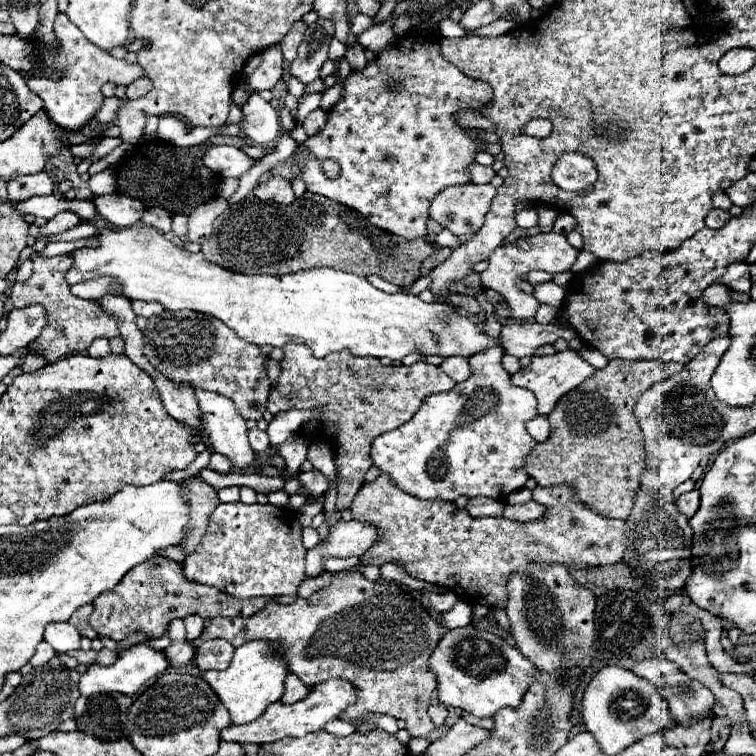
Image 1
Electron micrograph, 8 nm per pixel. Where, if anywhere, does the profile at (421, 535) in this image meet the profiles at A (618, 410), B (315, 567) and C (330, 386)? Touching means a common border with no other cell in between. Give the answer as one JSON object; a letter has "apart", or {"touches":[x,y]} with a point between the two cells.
{"A":{"touches":[582,500]},"B":{"touches":[375,526]},"C":{"touches":[355,495]}}

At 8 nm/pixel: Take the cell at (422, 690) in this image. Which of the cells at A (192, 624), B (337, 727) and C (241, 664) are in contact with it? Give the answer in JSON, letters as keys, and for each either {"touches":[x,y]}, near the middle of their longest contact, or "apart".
{"A":{"touches":[199,635]},"B":{"touches":[347,721]},"C":{"touches":[271,646]}}

